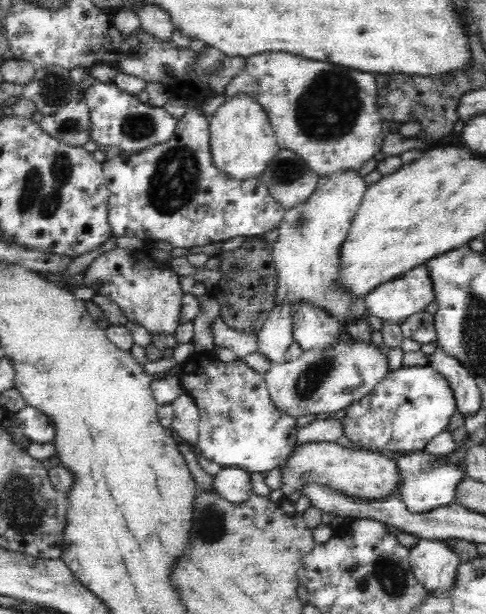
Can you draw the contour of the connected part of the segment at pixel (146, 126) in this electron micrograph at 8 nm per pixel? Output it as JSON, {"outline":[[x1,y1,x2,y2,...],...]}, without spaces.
{"outline":[[94,82,83,92,90,110,90,139,100,149,120,147,122,154,135,154,168,141,176,129,178,120,161,107,142,103,137,96,122,91,114,82]]}

